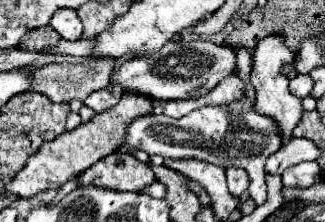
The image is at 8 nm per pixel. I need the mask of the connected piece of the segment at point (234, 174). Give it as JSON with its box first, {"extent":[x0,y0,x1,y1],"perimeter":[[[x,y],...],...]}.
{"extent":[227,168,247,196],"perimeter":[[[229,168],[227,170],[227,184],[229,184],[229,192],[235,196],[241,196],[247,190],[247,174],[241,168]]]}

